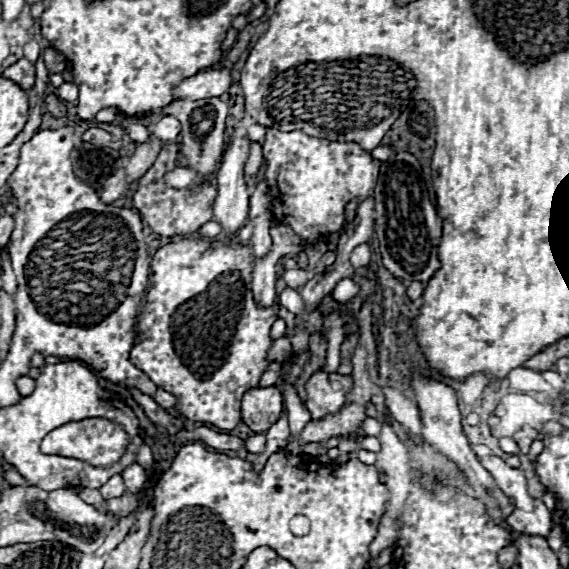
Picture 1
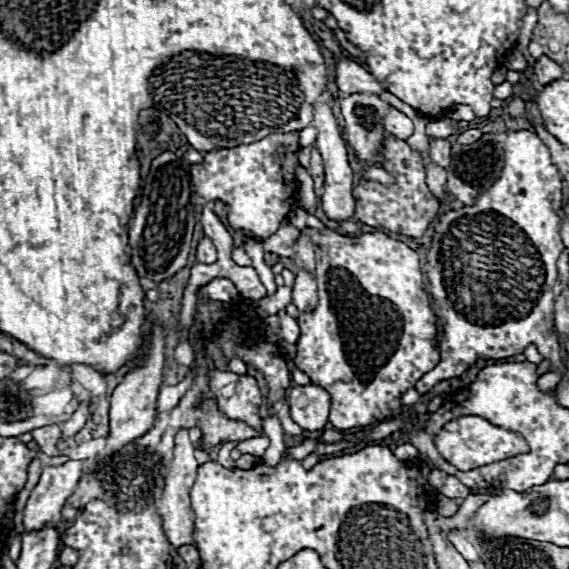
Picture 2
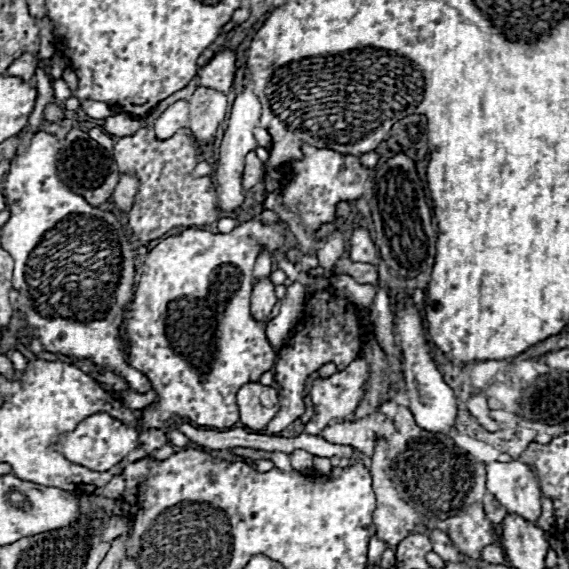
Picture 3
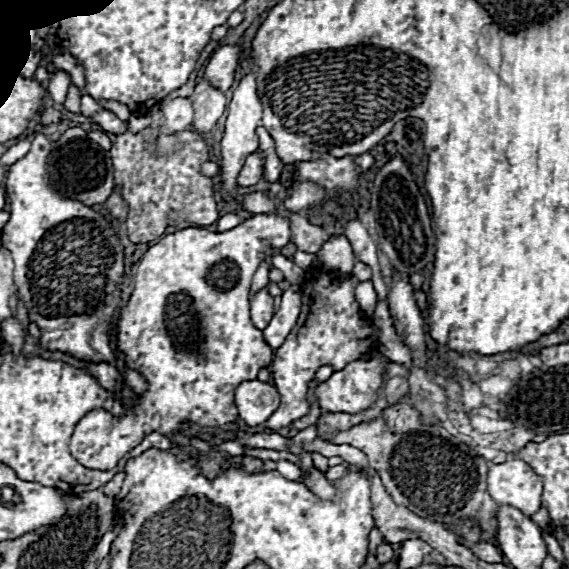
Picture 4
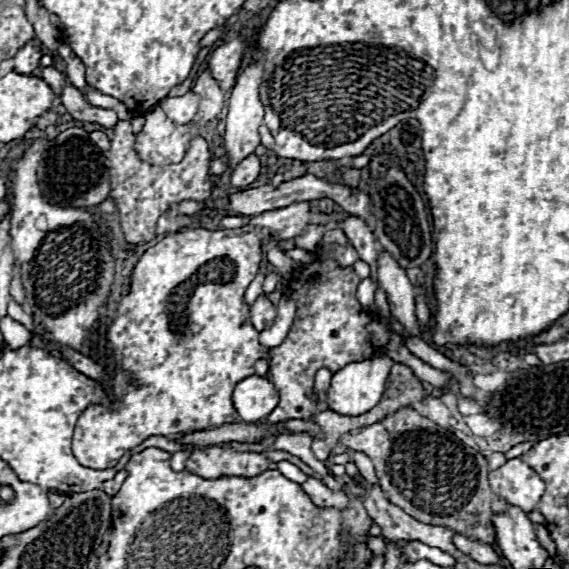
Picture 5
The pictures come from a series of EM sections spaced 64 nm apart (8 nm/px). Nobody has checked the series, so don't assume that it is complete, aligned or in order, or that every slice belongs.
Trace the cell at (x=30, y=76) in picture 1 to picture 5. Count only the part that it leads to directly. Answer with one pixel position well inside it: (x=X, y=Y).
(x=27, y=61)

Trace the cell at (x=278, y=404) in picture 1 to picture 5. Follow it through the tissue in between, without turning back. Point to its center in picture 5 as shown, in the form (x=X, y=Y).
(x=255, y=397)

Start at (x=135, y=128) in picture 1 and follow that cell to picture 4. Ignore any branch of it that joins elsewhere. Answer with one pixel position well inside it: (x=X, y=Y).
(x=110, y=122)

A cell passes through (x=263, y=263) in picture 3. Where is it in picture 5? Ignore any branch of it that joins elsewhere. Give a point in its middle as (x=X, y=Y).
(x=254, y=291)

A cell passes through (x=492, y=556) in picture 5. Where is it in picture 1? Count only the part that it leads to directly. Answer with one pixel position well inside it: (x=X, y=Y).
(x=508, y=557)

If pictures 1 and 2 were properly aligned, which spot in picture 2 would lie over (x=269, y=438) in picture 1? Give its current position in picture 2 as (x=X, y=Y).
(x=299, y=438)

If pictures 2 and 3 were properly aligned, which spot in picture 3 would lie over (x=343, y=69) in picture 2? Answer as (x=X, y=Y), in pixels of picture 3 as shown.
(x=225, y=69)

